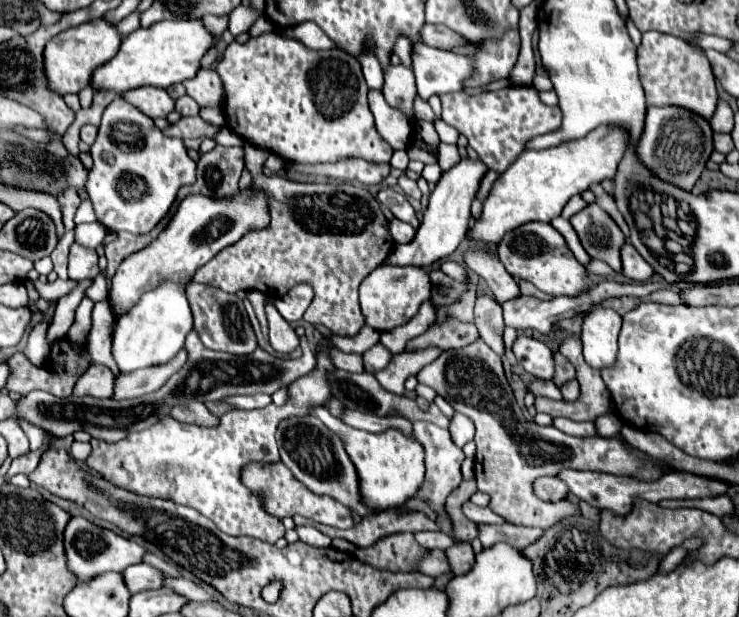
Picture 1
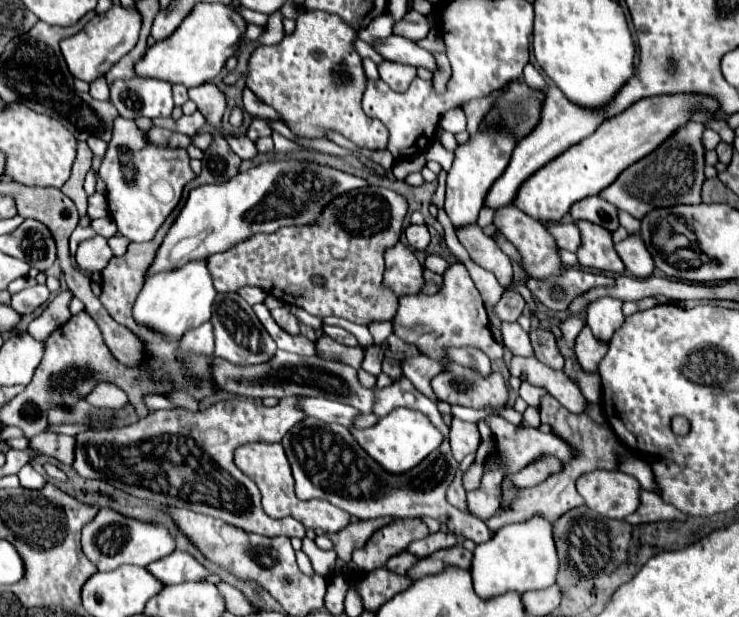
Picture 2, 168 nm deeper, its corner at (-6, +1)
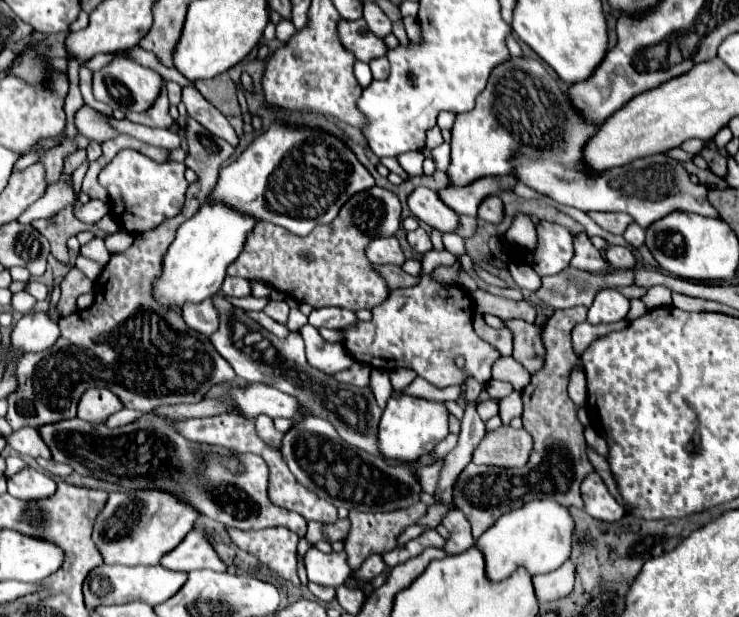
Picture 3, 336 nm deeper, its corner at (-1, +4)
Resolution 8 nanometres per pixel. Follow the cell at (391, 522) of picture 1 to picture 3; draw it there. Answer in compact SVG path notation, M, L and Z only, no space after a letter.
M344 519L344 521L336 521L332 525L324 525L324 533L328 537L328 541L344 541L346 539L346 533L350 529L350 521Z

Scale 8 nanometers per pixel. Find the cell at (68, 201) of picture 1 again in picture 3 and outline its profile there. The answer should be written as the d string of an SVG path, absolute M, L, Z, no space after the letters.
M78 149L78 151L70 153L70 155L64 159L64 171L66 171L66 173L74 173L74 169L76 169L82 161L86 161L86 151Z

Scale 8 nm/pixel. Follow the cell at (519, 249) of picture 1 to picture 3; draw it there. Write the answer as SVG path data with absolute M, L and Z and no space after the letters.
M488 195L478 207L478 219L484 219L488 223L500 223L502 215L504 215L502 201L496 195Z

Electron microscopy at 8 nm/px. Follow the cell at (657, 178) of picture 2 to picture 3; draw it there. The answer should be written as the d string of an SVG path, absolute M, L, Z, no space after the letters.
M510 57L492 71L486 89L476 99L476 107L470 113L456 115L452 163L448 167L450 181L452 185L466 185L488 175L510 175L522 167L526 169L526 185L556 203L584 213L628 213L644 229L670 211L690 211L720 219L718 211L708 203L708 187L690 183L682 165L662 153L602 173L588 171L582 163L582 149L598 127L598 123L582 119L570 97L538 59Z

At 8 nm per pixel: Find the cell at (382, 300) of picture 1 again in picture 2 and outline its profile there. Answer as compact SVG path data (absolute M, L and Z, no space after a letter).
M403 242L385 252L383 284L389 286L397 298L423 292L423 282L423 266Z

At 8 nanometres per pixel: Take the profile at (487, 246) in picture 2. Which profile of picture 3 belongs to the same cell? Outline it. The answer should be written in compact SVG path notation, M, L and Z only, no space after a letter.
M416 187L408 195L408 207L414 217L442 233L450 233L458 225L458 215L454 215L454 211L440 201L438 193L428 187Z

